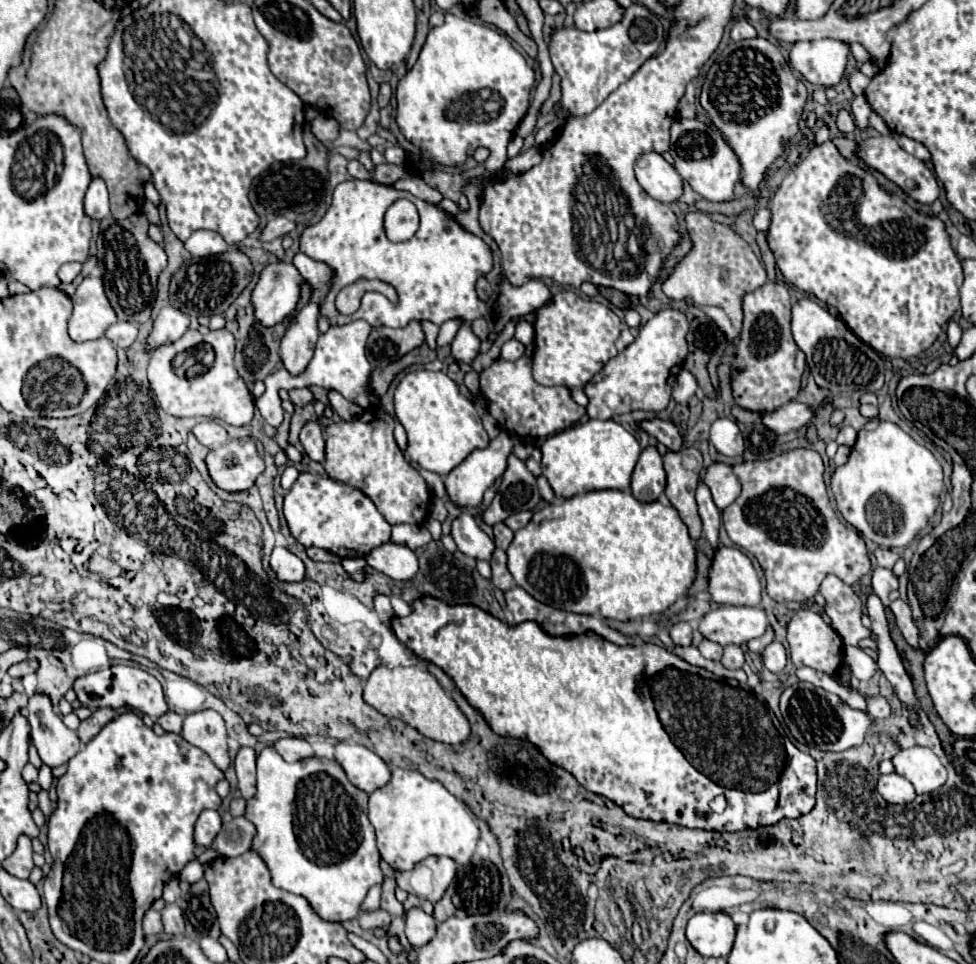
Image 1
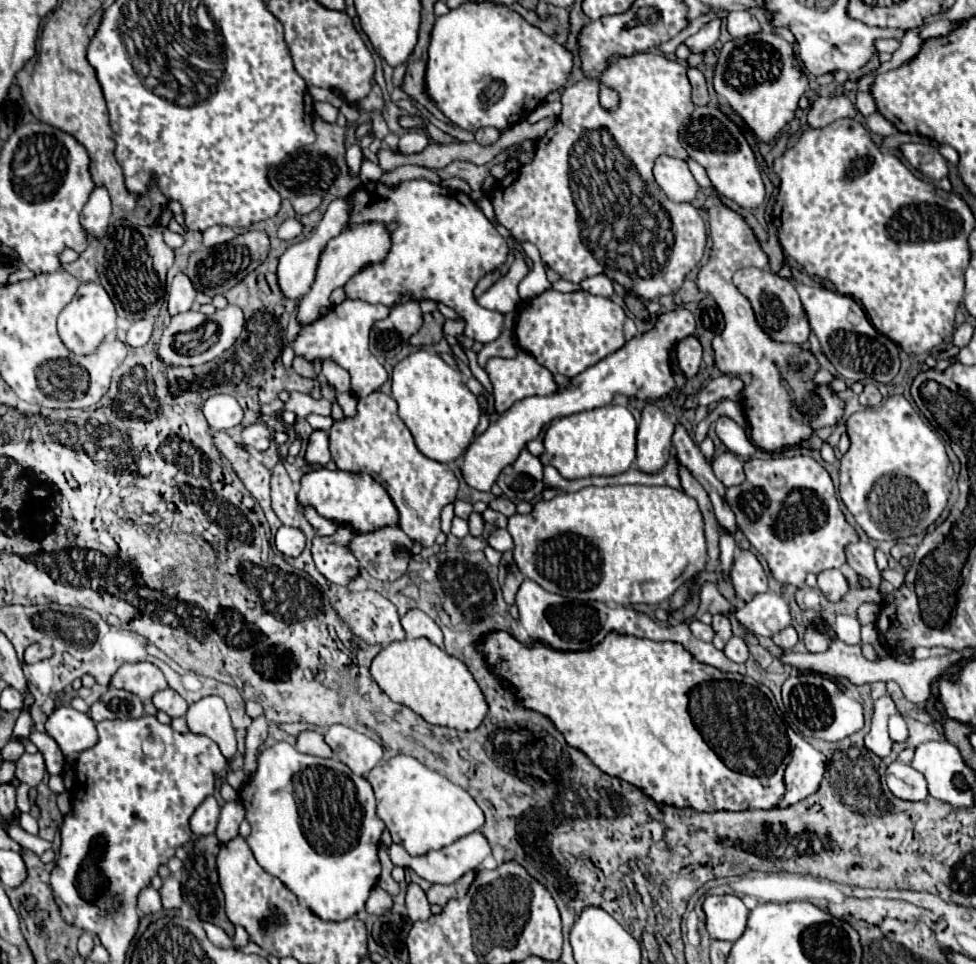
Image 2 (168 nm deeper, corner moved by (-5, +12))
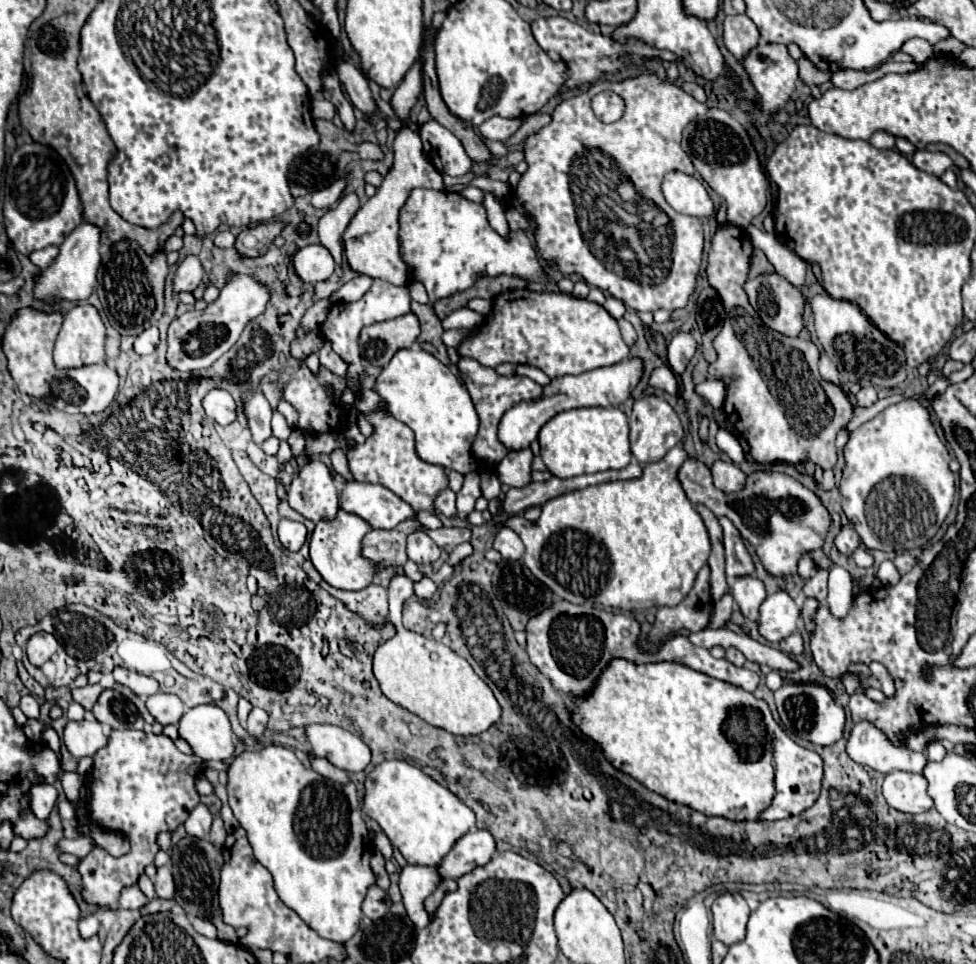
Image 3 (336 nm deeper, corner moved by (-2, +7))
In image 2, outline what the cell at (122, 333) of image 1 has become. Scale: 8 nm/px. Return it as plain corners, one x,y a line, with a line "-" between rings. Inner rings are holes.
141,319
141,321
137,321
129,329
129,333
127,333
127,345
131,345
131,347
143,347
143,345
149,343
151,333
153,333
153,319

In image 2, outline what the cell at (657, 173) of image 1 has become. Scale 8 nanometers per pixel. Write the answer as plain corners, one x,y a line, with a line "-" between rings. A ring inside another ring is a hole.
661,155
655,161
653,175
655,175
655,181
659,183
659,187
663,189
663,193
671,201
675,201
675,203
685,203
685,201
691,203
697,197
699,185
695,181
695,177
691,175
685,161

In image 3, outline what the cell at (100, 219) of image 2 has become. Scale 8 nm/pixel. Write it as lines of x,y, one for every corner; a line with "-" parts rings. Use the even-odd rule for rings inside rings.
82,222
66,236
66,240
60,244
60,254
56,262
40,272
38,284
36,284
36,298
52,304
54,298
62,300
86,300
94,286
96,286
96,270
100,266
100,228
90,222

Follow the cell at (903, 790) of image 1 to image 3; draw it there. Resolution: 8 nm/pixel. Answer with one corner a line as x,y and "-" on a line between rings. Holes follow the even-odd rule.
894,772
884,778
882,794
892,808
908,814
918,814
934,804
926,792
926,786
928,782
922,774

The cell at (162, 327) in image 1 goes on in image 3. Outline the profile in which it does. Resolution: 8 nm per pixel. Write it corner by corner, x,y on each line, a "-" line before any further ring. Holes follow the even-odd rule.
186,256
176,270
172,282
172,298
178,302
182,292
194,292
202,282
202,278
204,278
204,270
200,266
200,260
196,256

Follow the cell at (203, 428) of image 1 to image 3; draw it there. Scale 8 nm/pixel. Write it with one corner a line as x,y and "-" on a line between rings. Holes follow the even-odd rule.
214,388
212,392
208,392
202,404
204,404
206,416
220,426
228,426
238,418
234,398
222,388

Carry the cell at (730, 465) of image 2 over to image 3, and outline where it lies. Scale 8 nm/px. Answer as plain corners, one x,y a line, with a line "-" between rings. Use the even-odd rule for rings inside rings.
716,460
712,464
710,472
712,472
712,478
714,478
714,486
720,488
726,494
742,490
742,486
746,482
746,474
736,464
732,464
732,462

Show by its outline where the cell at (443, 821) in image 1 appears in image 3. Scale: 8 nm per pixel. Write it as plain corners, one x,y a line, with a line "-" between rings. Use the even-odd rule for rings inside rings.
386,760
366,776
364,814
380,824
412,866
436,866
476,822
476,814
456,794
406,760

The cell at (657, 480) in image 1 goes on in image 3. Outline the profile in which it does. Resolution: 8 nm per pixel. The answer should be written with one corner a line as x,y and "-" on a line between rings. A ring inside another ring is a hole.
644,396
642,400
634,402
632,408
632,418
630,418
630,446
632,454
640,464
650,464
658,462
664,458
664,454
674,448
684,436
682,424
674,412
674,408
658,396

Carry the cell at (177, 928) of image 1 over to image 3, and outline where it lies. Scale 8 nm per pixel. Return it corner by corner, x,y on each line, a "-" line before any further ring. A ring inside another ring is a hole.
166,866
158,868
154,886
156,886
156,896
158,896
158,898
162,898
162,900
172,900
172,898
174,898
176,888
174,888
174,878
172,878
170,868
166,868

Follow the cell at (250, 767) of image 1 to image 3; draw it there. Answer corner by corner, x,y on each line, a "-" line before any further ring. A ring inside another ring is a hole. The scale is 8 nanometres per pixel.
254,708
254,710
250,712
250,716
248,716
248,726
246,726
246,730
248,730
250,736
260,738
260,736
266,732
266,724
268,724
268,714
266,714
262,708

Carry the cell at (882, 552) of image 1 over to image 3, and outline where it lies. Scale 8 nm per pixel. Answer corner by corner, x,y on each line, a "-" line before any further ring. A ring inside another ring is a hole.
899,552
893,559
893,563
899,571
900,575
904,575
911,571
916,560
908,552

